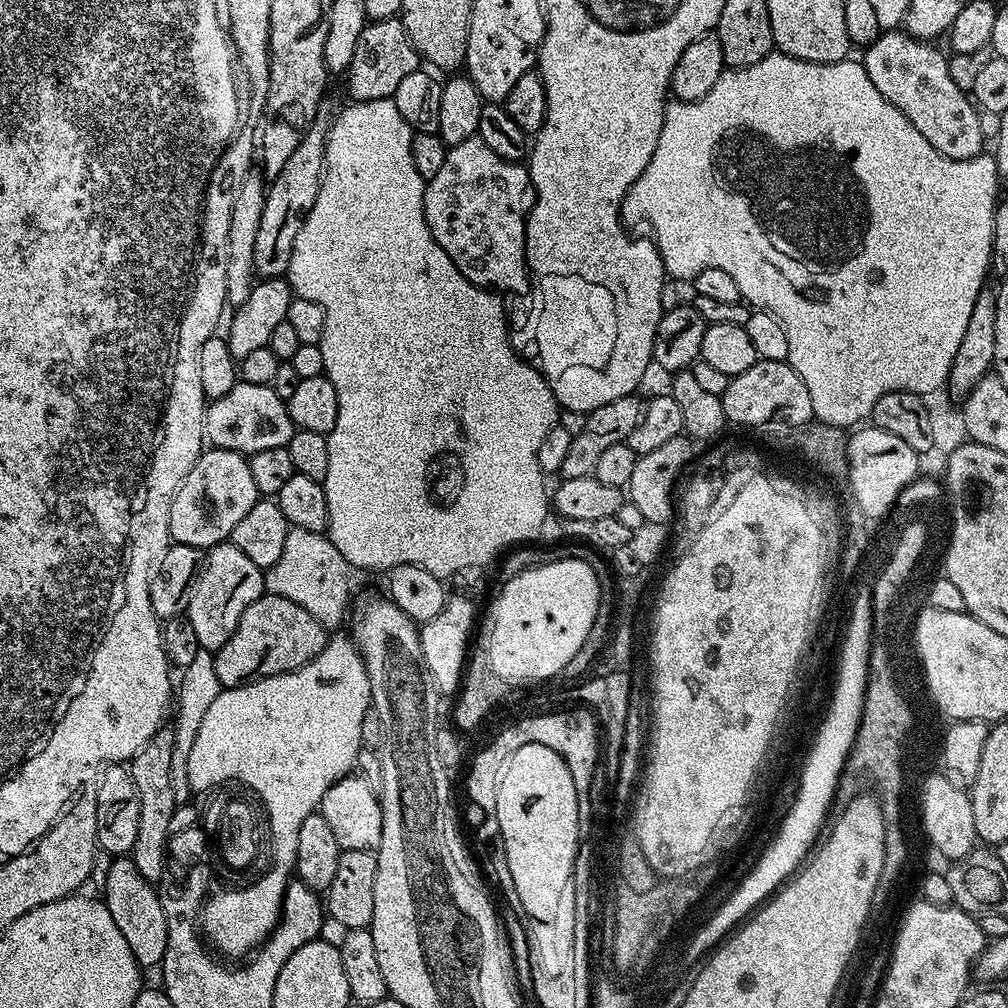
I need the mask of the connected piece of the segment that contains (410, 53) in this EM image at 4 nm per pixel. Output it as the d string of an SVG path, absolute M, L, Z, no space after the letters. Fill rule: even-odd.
M399 18L368 22L358 37L353 60L346 71L348 92L353 101L390 100L395 97L398 85L406 74L414 74L421 67L422 57L414 50Z

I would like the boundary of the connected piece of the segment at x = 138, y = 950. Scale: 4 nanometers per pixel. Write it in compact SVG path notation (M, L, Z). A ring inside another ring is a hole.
M130 858L113 859L108 873L104 876L104 893L102 899L106 910L110 910L110 918L118 925L118 931L130 946L130 954L134 954L136 963L141 969L148 970L161 963L166 954L166 914L162 914L162 902L157 885L153 881L142 878L138 866Z

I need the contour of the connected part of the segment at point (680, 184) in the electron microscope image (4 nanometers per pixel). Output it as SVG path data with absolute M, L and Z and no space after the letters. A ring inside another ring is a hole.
M774 50L766 58L762 58L762 62L754 62L754 66L725 70L718 78L718 82L714 82L714 86L710 90L710 94L706 94L706 98L698 98L694 102L673 99L665 107L662 134L658 134L658 146L654 146L654 154L650 158L650 162L646 162L646 170L642 170L642 174L634 182L634 186L630 186L630 190L624 195L624 200L620 204L620 219L628 226L648 224L649 230L652 231L650 233L651 239L660 252L660 257L664 263L664 271L669 277L691 280L701 268L726 270L726 274L730 274L730 278L734 278L734 282L738 282L741 297L753 309L768 312L774 318L778 318L778 322L782 322L782 330L786 330L786 342L790 342L788 365L795 370L798 378L802 378L802 382L806 382L806 390L810 394L810 402L812 403L813 417L819 423L848 430L871 417L874 402L878 402L878 398L882 398L882 394L914 392L917 396L927 397L928 392L936 392L939 388L941 391L947 385L948 375L954 362L954 354L958 354L958 345L962 343L962 334L966 334L966 326L970 322L974 302L978 302L978 294L985 291L984 279L990 276L992 231L994 230L994 216L998 203L996 184L998 185L998 177L995 155L981 154L969 160L955 160L954 158L944 157L934 146L930 146L930 142L926 142L926 138L922 138L922 134L918 134L918 130L914 130L914 122L910 122L908 113L898 110L898 106L894 106L889 100L882 98L882 94L878 94L878 86L874 86L874 82L870 82L870 74L866 74L863 63L859 59L849 58L840 60L836 64L815 64L814 62L806 62L788 56L785 52Z

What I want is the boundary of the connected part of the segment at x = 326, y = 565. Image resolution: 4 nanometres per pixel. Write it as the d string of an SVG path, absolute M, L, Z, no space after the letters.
M289 527L282 554L265 571L264 590L267 595L290 598L290 602L298 602L302 610L314 614L316 621L325 630L336 630L332 628L346 620L350 612L348 572L350 573L350 566L346 558L338 554L338 546L330 542L327 534Z

